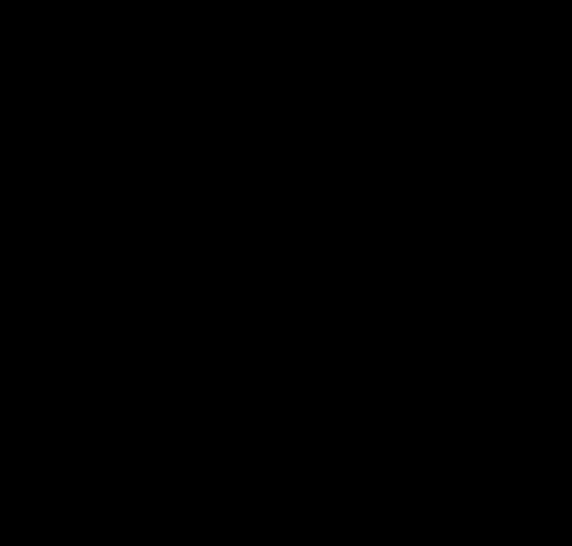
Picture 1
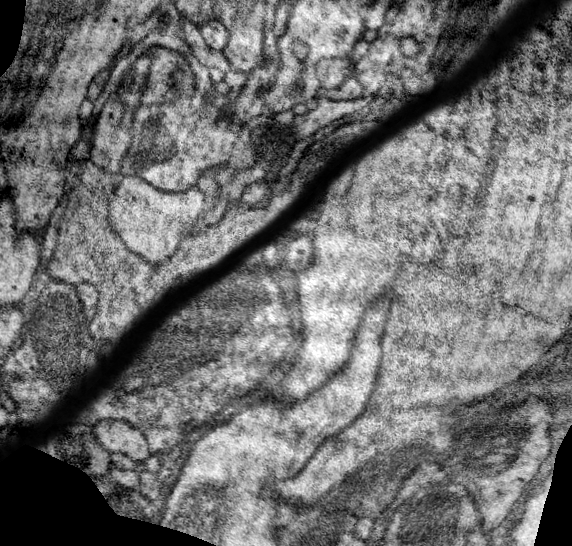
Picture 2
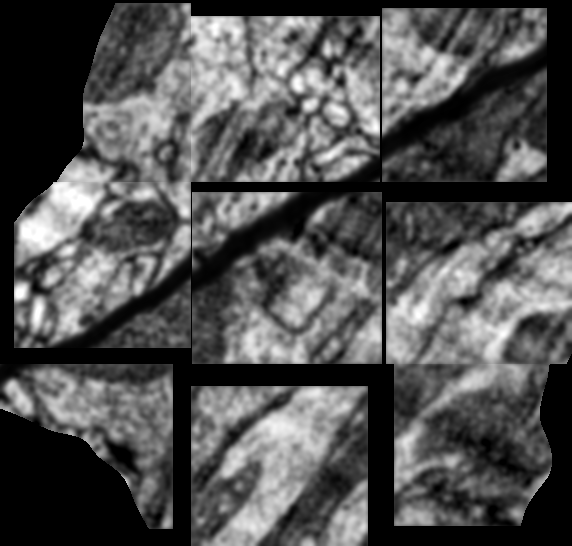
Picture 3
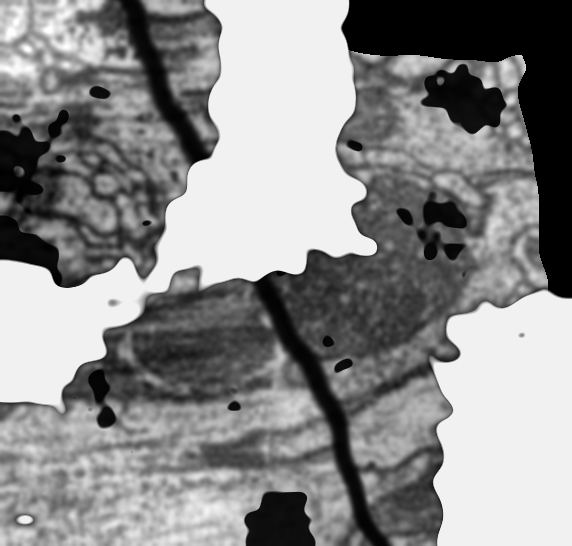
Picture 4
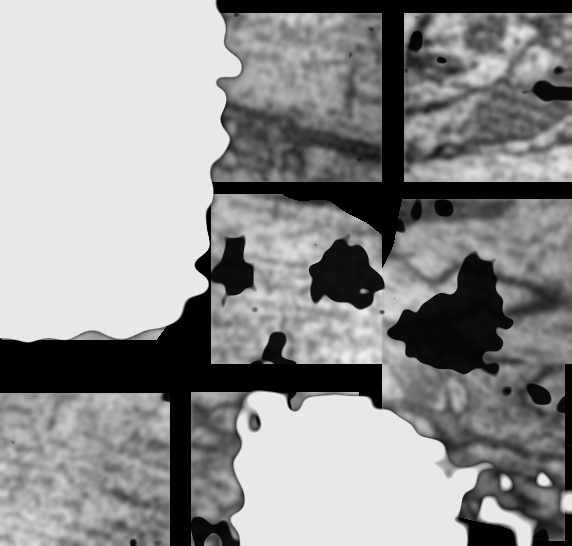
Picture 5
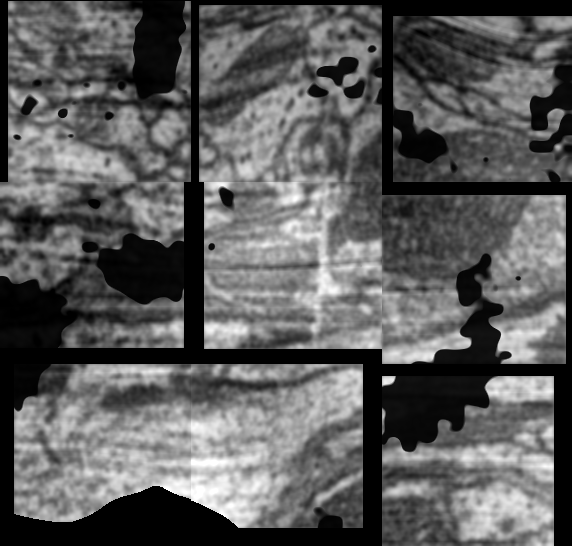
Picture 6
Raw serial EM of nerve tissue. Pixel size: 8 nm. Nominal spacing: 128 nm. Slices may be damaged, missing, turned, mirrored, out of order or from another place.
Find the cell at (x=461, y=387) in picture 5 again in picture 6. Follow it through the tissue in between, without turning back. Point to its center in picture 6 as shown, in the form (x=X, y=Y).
(x=444, y=93)

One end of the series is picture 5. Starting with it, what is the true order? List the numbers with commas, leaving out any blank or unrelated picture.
5, 2, 4, 6, 3

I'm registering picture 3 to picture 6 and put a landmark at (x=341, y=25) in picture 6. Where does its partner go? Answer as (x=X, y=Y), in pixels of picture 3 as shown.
(x=180, y=184)

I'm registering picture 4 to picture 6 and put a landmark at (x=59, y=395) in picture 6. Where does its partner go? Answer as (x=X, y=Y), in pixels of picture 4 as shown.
(x=5, y=499)

